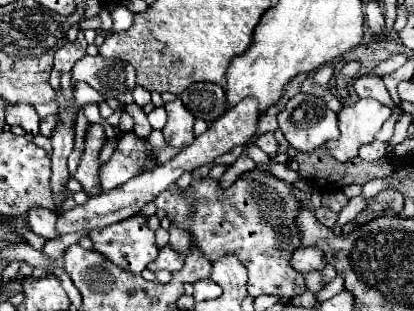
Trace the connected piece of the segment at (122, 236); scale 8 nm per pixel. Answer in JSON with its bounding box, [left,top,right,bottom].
[88,214,158,274]

